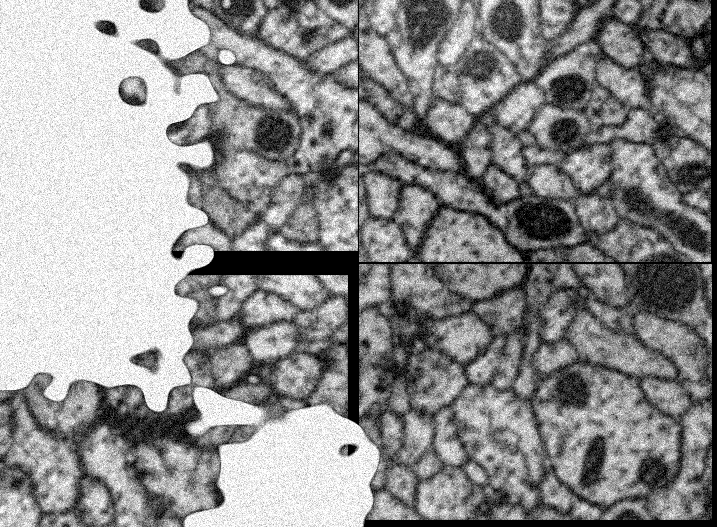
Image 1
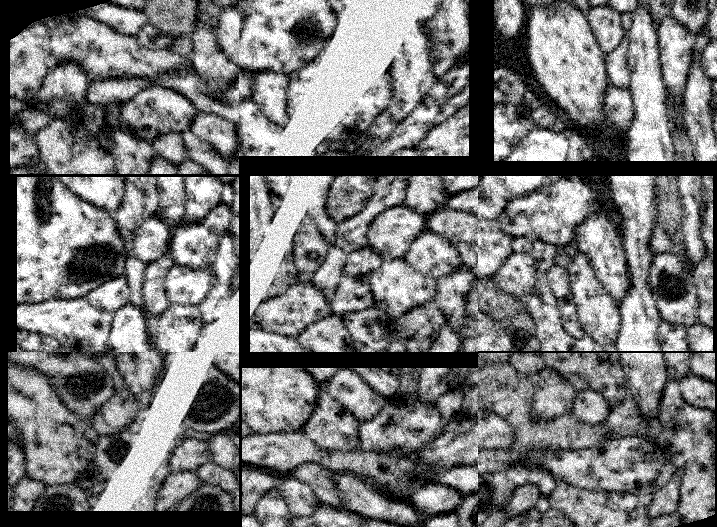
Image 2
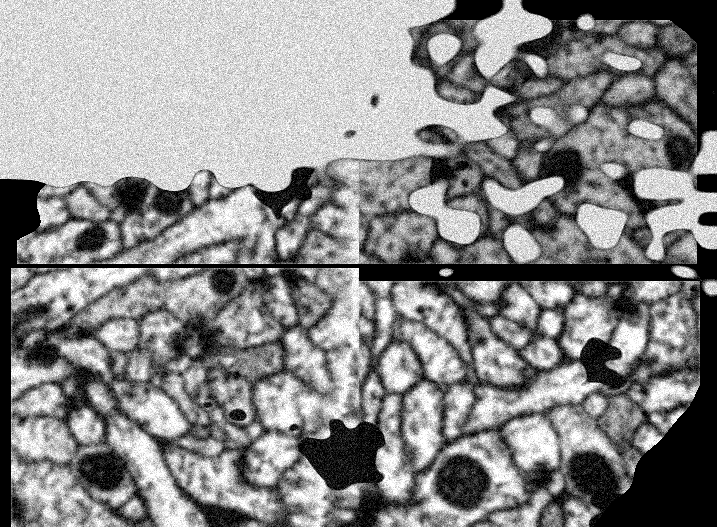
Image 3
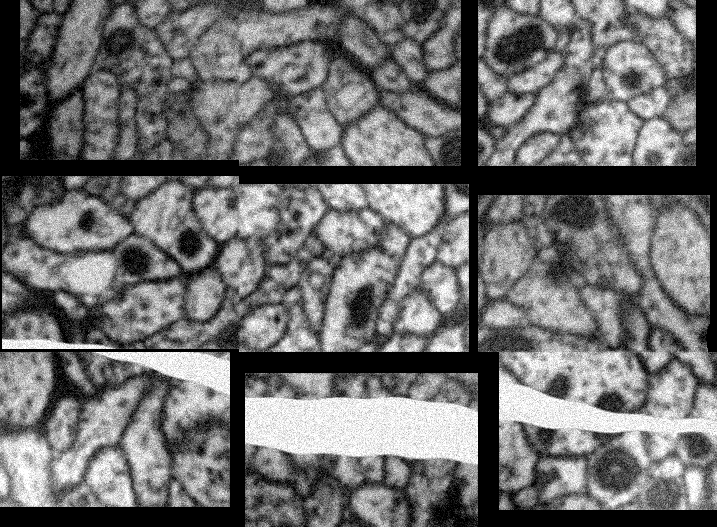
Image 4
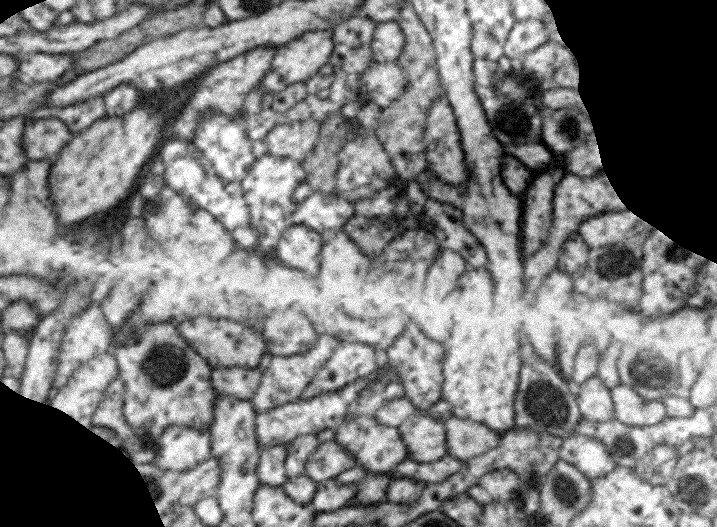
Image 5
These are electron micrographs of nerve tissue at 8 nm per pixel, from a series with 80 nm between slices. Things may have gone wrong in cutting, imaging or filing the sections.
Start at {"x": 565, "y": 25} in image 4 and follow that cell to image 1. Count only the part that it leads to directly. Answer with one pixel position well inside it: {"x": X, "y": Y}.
{"x": 626, "y": 84}

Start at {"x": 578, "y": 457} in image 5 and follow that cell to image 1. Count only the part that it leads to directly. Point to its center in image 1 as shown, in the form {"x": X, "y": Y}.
{"x": 597, "y": 214}

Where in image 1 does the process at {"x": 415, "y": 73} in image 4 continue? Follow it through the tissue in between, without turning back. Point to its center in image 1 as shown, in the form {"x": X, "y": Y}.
{"x": 451, "y": 123}

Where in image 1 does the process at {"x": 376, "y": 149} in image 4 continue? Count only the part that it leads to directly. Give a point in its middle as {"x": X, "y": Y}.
{"x": 462, "y": 250}

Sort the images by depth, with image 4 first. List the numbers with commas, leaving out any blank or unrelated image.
4, 2, 5, 3, 1

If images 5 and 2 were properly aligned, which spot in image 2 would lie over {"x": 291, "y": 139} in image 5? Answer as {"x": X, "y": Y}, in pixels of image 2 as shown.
{"x": 519, "y": 279}

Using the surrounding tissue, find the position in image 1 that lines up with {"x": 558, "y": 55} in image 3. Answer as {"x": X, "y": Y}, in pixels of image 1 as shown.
{"x": 653, "y": 318}

